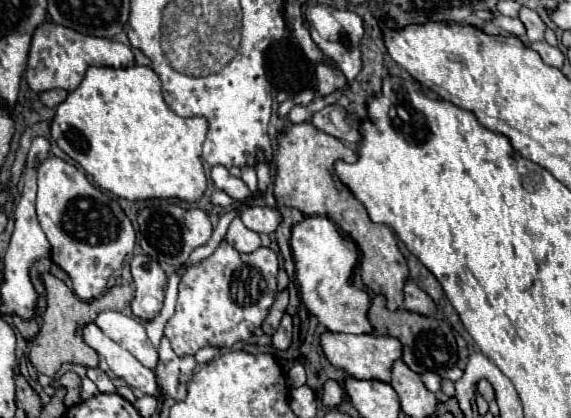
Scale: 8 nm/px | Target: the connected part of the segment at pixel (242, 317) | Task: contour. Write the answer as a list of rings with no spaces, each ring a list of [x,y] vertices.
[[[222,242],[214,254],[202,260],[198,266],[190,268],[178,286],[178,302],[174,316],[166,322],[164,334],[172,342],[172,348],[178,356],[194,356],[200,348],[208,344],[216,344],[222,348],[230,348],[236,342],[248,340],[256,328],[260,328],[266,318],[274,298],[276,298],[276,276],[278,276],[278,258],[270,248],[258,248],[250,254],[236,252],[228,242]]]

